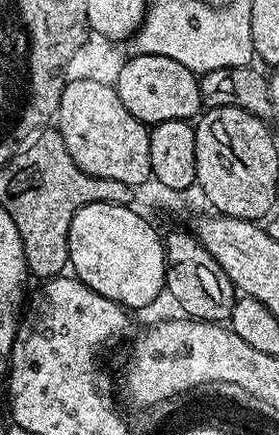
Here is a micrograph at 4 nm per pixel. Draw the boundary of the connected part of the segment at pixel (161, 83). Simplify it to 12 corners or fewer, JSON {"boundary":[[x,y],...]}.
{"boundary":[[159,54],[129,56],[115,87],[146,126],[192,121],[198,73]]}

